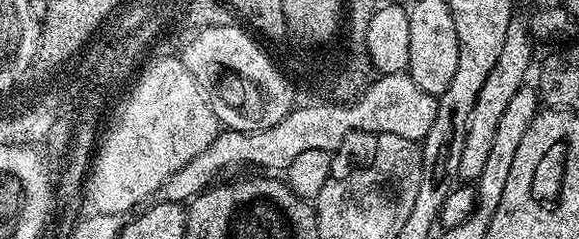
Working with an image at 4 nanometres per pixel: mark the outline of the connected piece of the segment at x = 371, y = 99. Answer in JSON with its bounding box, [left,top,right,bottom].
[156,71,437,204]

